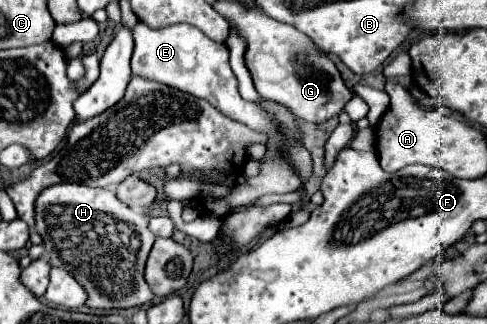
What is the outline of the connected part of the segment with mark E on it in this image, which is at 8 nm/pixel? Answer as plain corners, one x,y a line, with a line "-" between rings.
141,21
133,27
135,51
131,57
131,69
135,75
141,75
151,81
165,83
183,93
191,93
207,103
215,105
223,115
251,127
253,131
263,131
267,135
267,145
275,139
277,131
291,141
301,141
303,133
295,121
295,115
279,103
269,103
265,99
245,101
237,91
237,79
229,67
229,49
225,43
217,43
203,35
197,27
177,23
163,29
151,29

